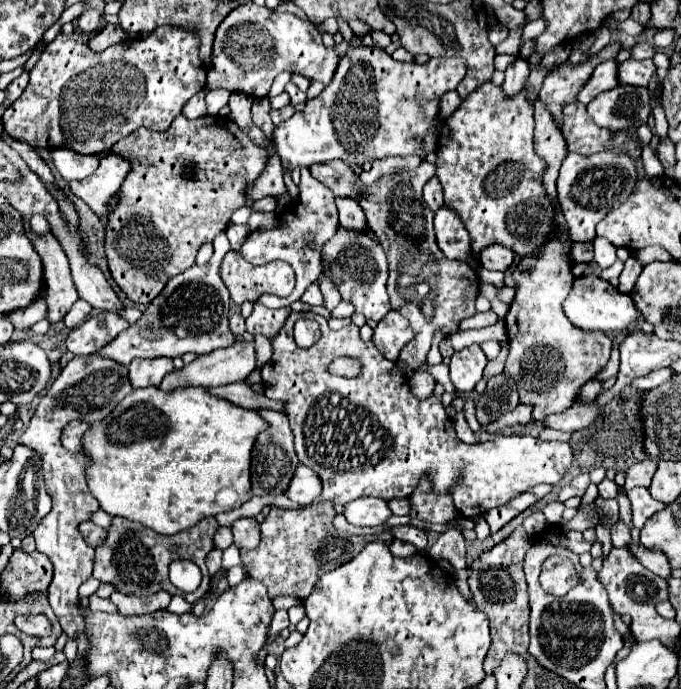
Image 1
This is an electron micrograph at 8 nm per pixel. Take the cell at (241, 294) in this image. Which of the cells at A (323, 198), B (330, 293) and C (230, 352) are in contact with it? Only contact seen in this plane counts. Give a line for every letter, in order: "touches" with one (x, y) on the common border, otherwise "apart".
A: touches (268, 263)
B: apart
C: apart

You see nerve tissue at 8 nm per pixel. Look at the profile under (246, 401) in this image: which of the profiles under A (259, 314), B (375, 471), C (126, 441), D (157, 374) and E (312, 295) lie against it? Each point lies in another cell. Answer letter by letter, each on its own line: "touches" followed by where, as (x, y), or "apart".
A: apart
B: touches (275, 400)
C: touches (229, 401)
D: apart
E: apart

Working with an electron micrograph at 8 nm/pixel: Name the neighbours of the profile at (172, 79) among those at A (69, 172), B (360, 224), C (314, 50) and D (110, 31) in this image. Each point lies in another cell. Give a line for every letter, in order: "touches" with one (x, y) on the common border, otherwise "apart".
A: touches (75, 151)
B: apart
C: touches (206, 79)
D: touches (105, 48)

